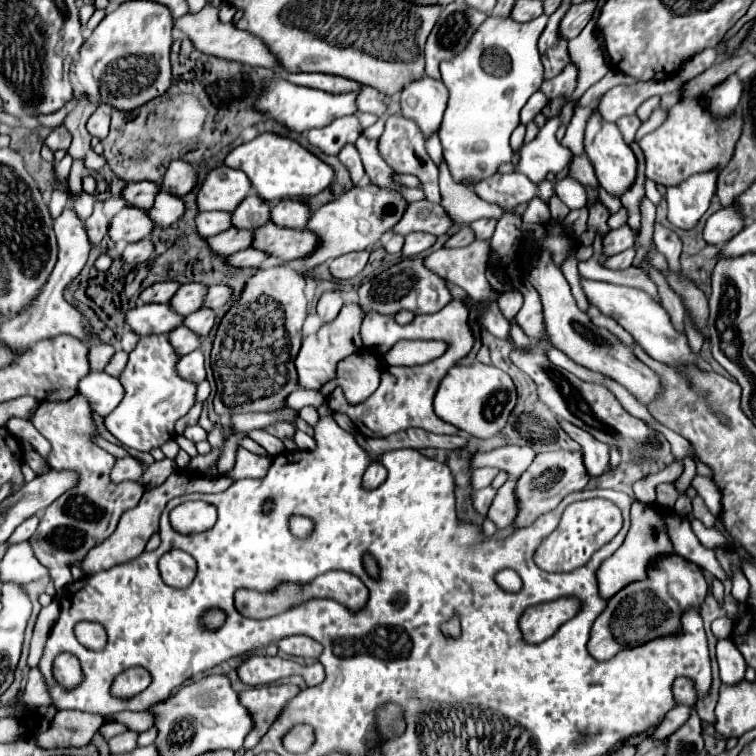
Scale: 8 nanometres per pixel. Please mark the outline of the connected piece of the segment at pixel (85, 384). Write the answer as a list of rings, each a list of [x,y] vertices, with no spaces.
[[[92,370],[78,382],[78,392],[88,398],[94,414],[98,416],[108,416],[124,398],[124,388],[118,378]]]

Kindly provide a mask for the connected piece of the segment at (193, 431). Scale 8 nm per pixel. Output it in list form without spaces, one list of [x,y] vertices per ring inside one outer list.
[[[194,425],[187,427],[183,435],[193,442],[199,442],[206,440],[208,433],[199,425]]]

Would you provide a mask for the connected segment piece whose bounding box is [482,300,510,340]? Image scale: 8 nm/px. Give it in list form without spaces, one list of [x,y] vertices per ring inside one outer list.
[[[496,300],[488,304],[486,308],[486,314],[482,316],[482,326],[490,330],[490,334],[498,336],[498,338],[510,338],[510,320],[506,320],[500,310],[498,310],[498,304]]]

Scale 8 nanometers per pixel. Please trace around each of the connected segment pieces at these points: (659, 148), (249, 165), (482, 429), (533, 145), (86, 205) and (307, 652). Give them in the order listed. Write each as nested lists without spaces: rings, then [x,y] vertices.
[[[682,98],[670,108],[668,118],[660,128],[638,140],[638,146],[646,156],[646,178],[656,184],[678,186],[692,174],[706,172],[712,168],[724,168],[732,158],[740,128],[740,112],[736,112],[728,120],[716,122],[716,118],[698,100]]]
[[[264,132],[252,142],[240,144],[226,156],[226,166],[240,168],[252,182],[252,188],[266,202],[280,198],[306,198],[322,192],[334,180],[334,168],[322,162],[316,154],[306,150],[302,144],[276,132]]]
[[[474,362],[470,366],[454,366],[448,370],[434,396],[434,410],[442,420],[466,430],[476,438],[492,438],[504,428],[514,402],[516,386],[508,374],[496,366]]]
[[[566,102],[560,110],[558,116],[548,118],[548,122],[544,124],[544,128],[538,132],[538,136],[528,142],[522,152],[520,152],[520,160],[502,164],[498,168],[500,174],[512,174],[512,172],[520,172],[524,176],[530,178],[530,182],[540,184],[540,180],[544,180],[550,172],[552,174],[560,174],[564,166],[568,166],[573,154],[556,140],[556,130],[560,126],[566,126],[574,114],[574,102]]]
[[[82,192],[80,198],[72,198],[72,208],[76,210],[76,214],[86,220],[92,216],[92,210],[94,210],[94,198],[86,192]]]
[[[288,636],[278,642],[278,648],[292,656],[304,656],[304,658],[318,658],[322,654],[322,644],[308,636]]]

